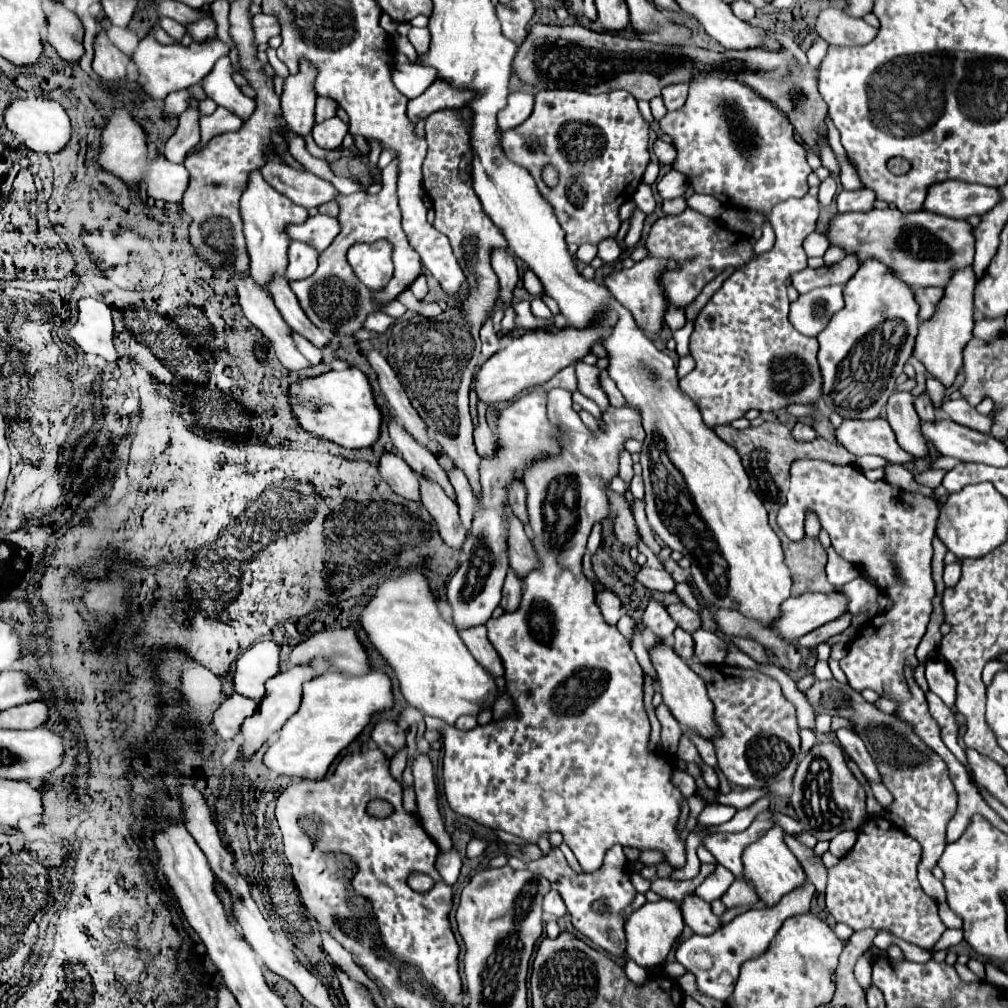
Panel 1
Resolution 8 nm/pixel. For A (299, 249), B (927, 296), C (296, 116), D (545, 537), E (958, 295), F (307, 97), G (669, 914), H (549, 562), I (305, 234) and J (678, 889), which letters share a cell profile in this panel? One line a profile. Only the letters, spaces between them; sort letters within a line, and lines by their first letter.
A
B
C F
D H
E
G
I
J

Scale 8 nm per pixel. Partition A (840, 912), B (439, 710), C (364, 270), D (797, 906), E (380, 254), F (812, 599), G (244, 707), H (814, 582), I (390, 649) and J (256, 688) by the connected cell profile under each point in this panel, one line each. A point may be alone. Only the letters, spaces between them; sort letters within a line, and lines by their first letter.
A
B I
C E
D
F
G
H
J

